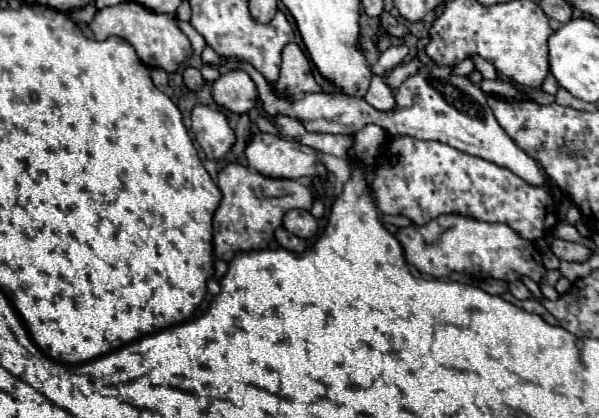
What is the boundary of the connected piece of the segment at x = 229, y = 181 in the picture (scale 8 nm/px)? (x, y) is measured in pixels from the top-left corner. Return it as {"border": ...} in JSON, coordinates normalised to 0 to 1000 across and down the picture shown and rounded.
{"border":[[[381,392],[374,407],[367,407],[364,450],[371,459],[371,478],[367,478],[364,502],[357,507],[354,584],[357,584],[357,612],[374,627],[387,622],[387,612],[377,608],[377,589],[384,593],[384,603],[447,593],[447,584],[457,569],[457,550],[464,541],[471,541],[471,517],[481,502],[487,502],[487,498],[518,502],[521,498],[521,464],[497,431],[441,426],[431,411],[421,411],[401,392]]]}

